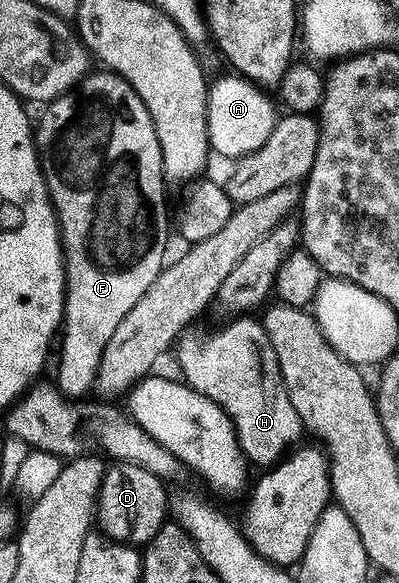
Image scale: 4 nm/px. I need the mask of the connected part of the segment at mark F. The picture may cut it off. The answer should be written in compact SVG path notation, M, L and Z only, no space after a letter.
M109 69L91 70L74 90L45 104L43 111L46 112L36 119L34 146L38 149L38 163L42 166L42 176L50 194L50 204L54 206L54 216L58 219L58 231L62 235L62 261L66 265L66 304L62 310L62 326L60 328L62 352L58 355L56 386L68 400L78 401L81 400L81 395L92 391L94 378L98 375L100 357L104 353L108 341L112 341L112 333L116 333L116 329L120 326L120 321L124 321L128 309L132 309L132 305L136 305L136 301L140 301L140 297L144 297L144 293L148 293L152 281L156 281L156 277L162 272L164 264L167 262L166 242L170 239L170 231L172 235L172 215L166 212L168 180L162 170L162 150L152 117L148 113L144 101L140 101L136 89L132 89L132 85L128 85L128 81L124 81L124 77L120 77L116 72Z

